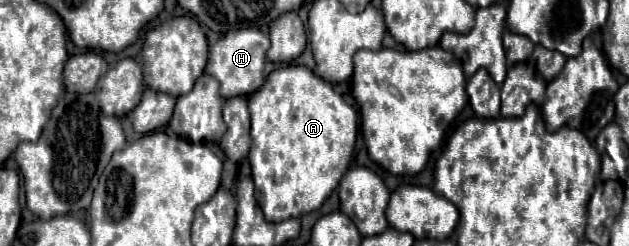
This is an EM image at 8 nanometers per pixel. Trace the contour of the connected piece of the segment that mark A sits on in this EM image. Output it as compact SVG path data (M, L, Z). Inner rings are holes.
M285 66L273 70L263 88L249 96L249 112L253 138L249 164L265 220L283 222L321 208L321 204L337 188L343 172L349 168L359 128L358 112L343 100L343 96L333 92L329 82L313 74L307 66Z

